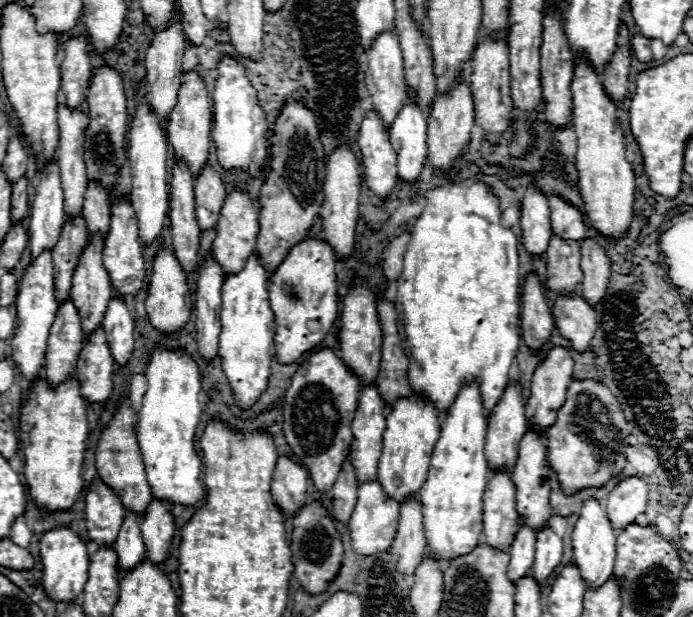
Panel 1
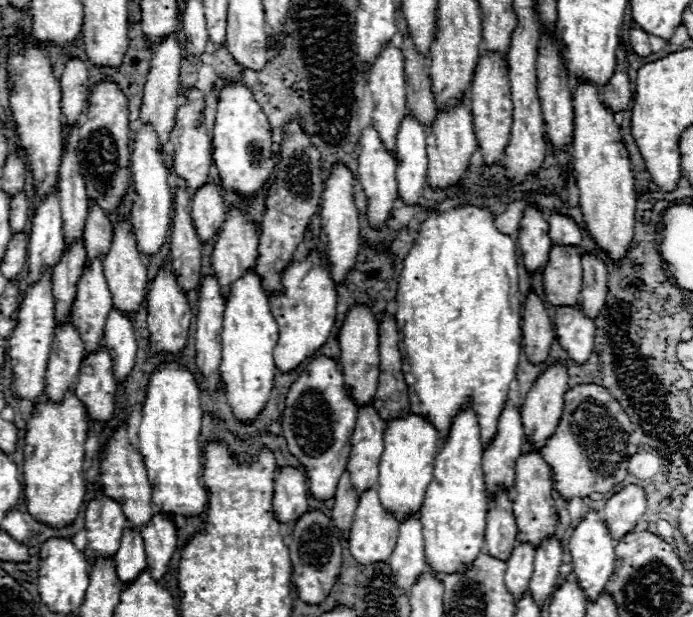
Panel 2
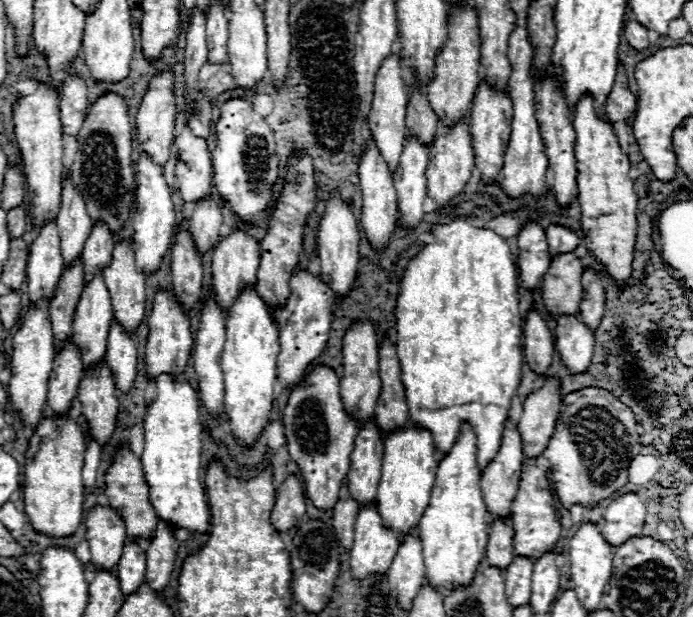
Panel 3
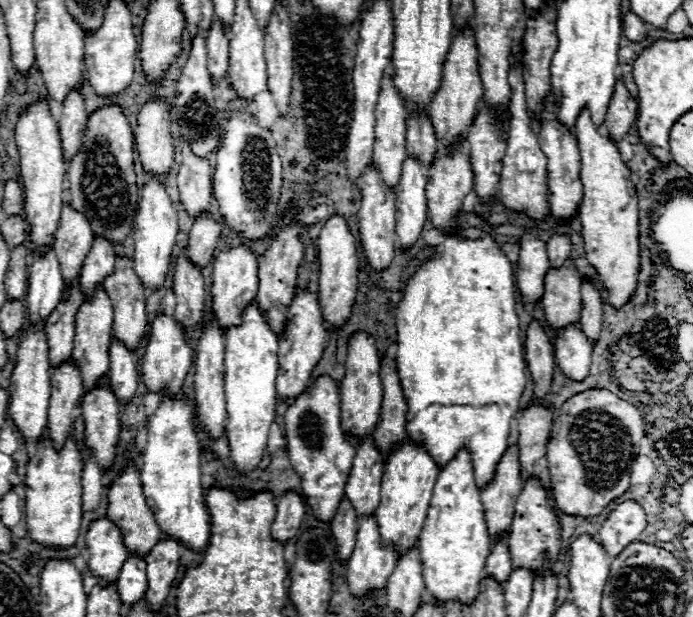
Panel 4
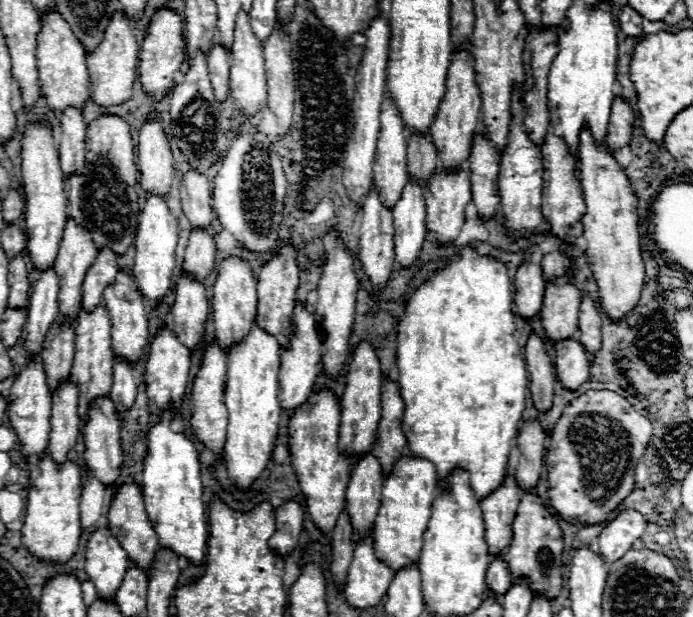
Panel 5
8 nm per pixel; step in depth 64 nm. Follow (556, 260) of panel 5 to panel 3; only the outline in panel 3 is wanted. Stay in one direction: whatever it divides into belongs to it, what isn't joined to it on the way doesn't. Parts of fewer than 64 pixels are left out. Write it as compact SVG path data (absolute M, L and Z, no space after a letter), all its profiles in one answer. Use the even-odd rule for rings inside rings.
M550 226L548 232L546 232L546 238L548 238L548 244L550 244L550 254L560 254L560 252L572 252L580 238L570 232L568 228L562 228L562 226Z

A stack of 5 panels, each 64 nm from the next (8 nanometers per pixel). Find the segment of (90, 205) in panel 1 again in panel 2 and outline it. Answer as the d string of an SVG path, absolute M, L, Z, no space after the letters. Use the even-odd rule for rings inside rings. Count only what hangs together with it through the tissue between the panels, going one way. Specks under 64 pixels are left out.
M90 206L86 230L84 230L86 260L92 262L94 258L104 258L108 254L110 242L112 242L112 222L110 222L110 218L98 206Z

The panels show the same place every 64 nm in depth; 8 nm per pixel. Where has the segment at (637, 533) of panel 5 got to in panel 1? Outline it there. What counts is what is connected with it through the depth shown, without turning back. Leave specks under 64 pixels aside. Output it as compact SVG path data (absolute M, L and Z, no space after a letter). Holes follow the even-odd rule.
M626 478L616 484L616 488L606 498L606 512L616 530L624 530L628 524L636 522L636 516L646 510L648 484L640 478Z

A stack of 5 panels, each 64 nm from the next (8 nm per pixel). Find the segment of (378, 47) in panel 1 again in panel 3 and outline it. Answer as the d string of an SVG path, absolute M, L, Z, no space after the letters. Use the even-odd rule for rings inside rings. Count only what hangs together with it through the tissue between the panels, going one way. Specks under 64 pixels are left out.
M396 54L388 56L384 64L380 66L380 72L376 74L376 86L374 86L374 102L372 102L372 112L370 112L370 130L374 134L374 142L384 156L390 172L400 164L400 156L404 150L404 134L406 134L406 90L404 90L404 70L400 68L400 58Z

